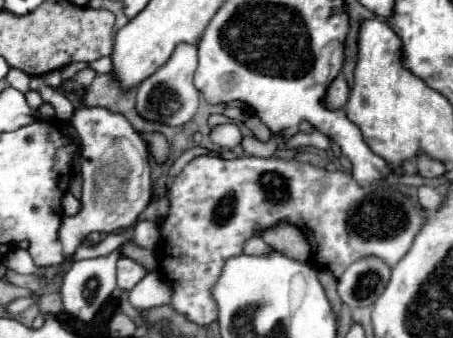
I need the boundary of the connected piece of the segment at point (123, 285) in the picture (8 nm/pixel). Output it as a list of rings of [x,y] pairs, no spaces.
[[[123,256],[121,266],[117,266],[117,286],[121,290],[131,290],[139,280],[143,280],[145,274],[147,274],[147,270],[141,264]]]

